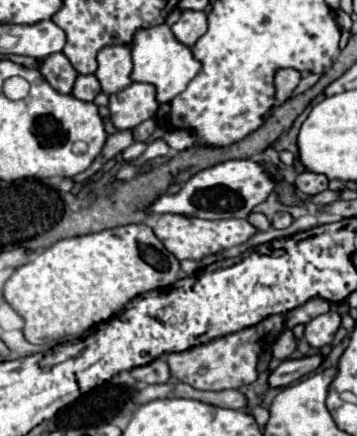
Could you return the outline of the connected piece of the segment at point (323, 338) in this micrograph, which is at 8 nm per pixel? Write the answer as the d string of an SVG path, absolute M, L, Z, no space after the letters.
M333 307L331 311L315 317L309 325L305 325L305 339L311 347L323 347L329 345L341 327L341 315Z

